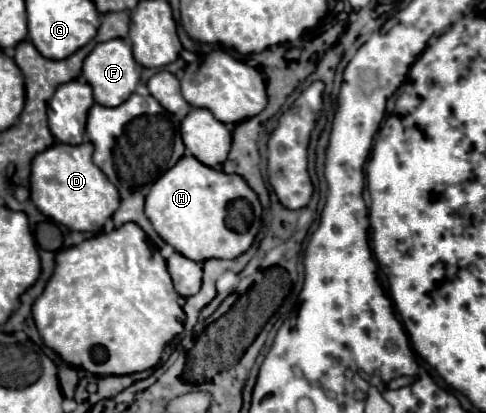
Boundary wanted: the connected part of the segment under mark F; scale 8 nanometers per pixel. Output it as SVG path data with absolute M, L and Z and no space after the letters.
M111 39L111 41L99 43L87 55L87 59L83 63L83 77L93 87L95 103L105 105L105 107L121 105L135 91L135 87L139 83L139 73L141 73L141 67L133 59L131 45L125 39Z

